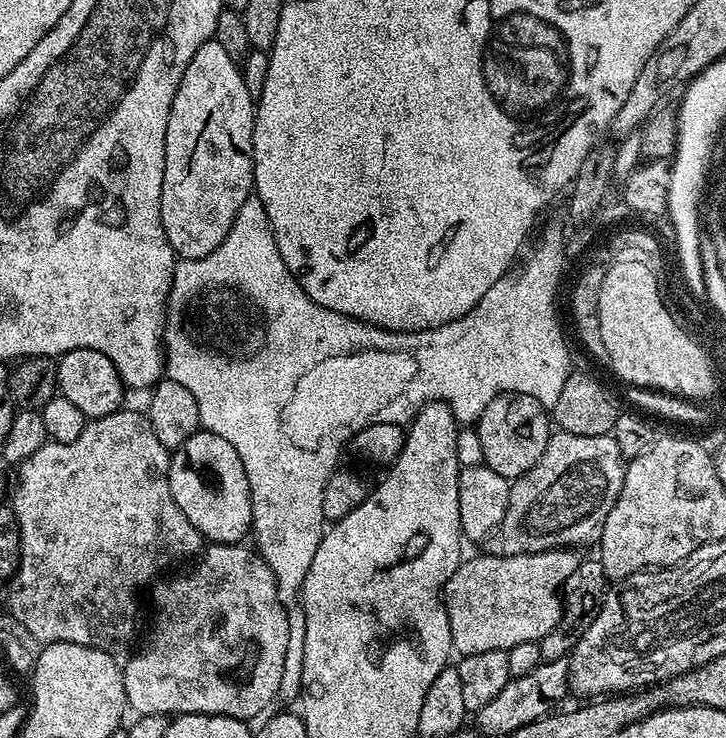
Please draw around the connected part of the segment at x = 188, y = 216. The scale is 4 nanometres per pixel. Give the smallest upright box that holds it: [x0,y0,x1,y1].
[160,39,256,260]

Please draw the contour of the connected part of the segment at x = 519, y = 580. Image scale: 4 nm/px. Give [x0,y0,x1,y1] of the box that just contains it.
[442,548,581,657]

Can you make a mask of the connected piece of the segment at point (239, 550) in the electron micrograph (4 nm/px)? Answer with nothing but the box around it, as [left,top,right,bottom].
[122,542,288,722]

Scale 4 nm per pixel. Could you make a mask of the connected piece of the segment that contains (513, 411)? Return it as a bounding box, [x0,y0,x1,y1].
[474,392,552,481]

